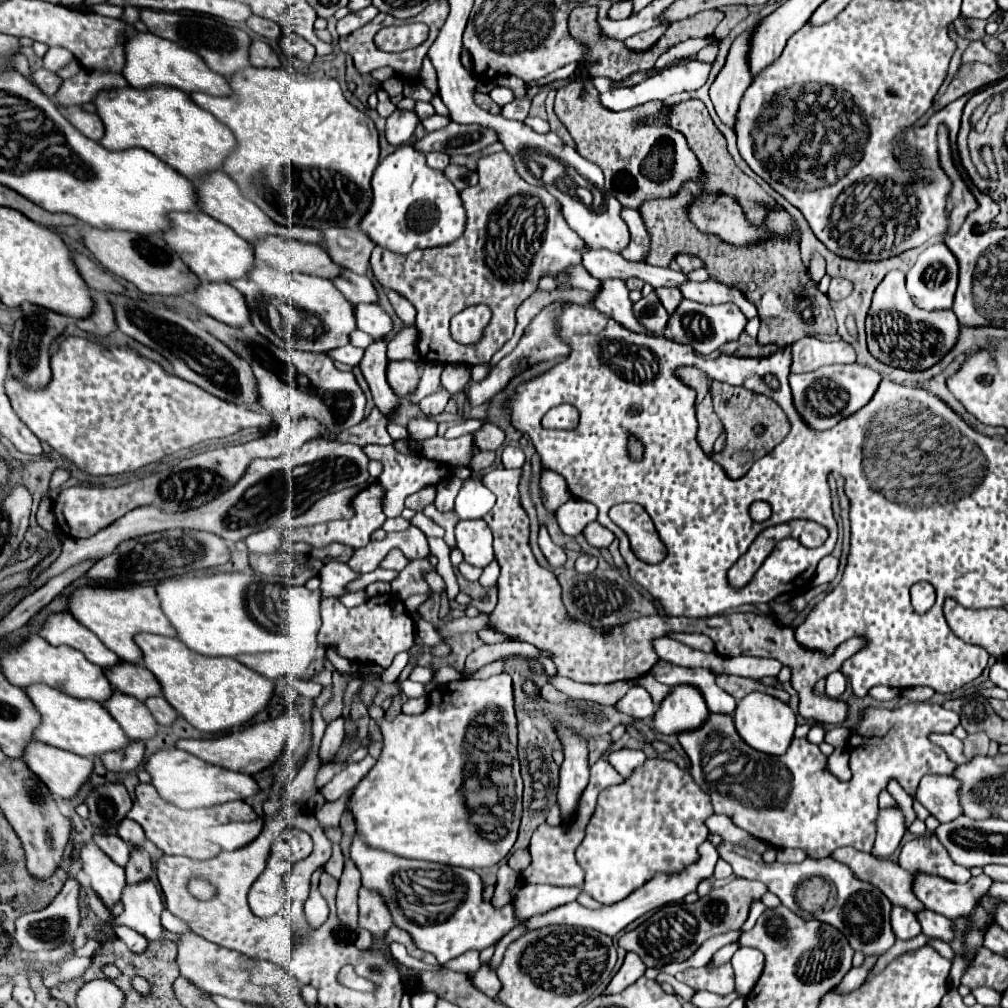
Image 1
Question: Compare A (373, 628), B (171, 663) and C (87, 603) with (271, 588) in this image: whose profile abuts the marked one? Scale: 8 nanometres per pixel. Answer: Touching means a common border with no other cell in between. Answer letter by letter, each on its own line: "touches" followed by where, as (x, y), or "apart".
A: touches (320, 617)
B: touches (199, 653)
C: touches (163, 611)

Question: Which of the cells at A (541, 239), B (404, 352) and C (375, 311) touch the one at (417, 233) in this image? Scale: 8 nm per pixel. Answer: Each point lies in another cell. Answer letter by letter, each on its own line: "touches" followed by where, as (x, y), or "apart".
A: touches (434, 246)
B: apart
C: apart

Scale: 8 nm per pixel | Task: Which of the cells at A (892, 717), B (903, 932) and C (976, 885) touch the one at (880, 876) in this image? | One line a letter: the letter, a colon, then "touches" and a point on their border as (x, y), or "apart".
A: touches (853, 848)
B: touches (905, 908)
C: touches (915, 894)

